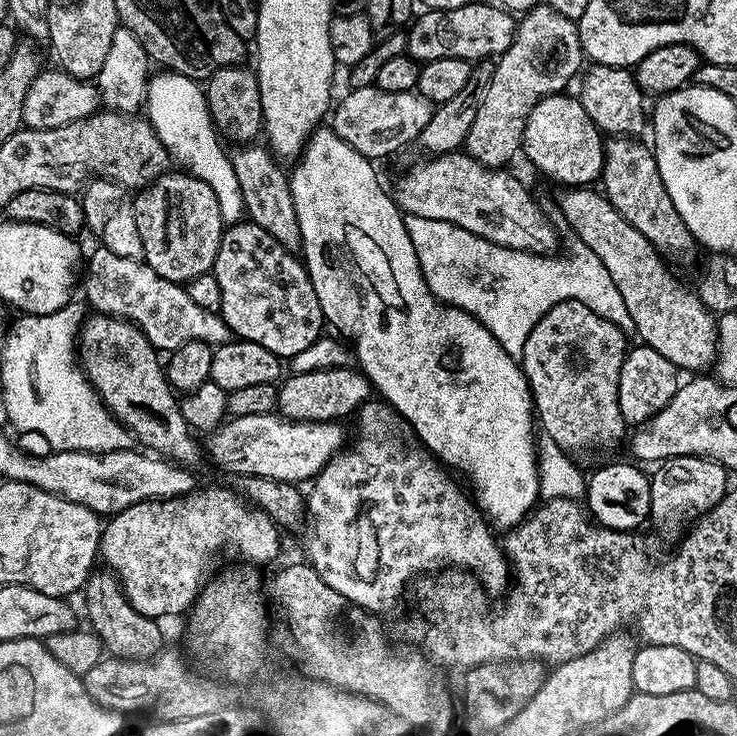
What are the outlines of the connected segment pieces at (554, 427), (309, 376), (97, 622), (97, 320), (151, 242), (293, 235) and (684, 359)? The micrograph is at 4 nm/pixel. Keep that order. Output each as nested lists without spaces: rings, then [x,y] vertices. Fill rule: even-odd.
[[[567,300],[566,302],[558,302],[558,306],[554,306],[548,313],[544,315],[534,326],[534,330],[530,330],[530,338],[526,338],[526,346],[524,347],[524,355],[522,357],[522,367],[524,376],[528,379],[528,389],[532,391],[532,403],[534,405],[534,416],[544,427],[543,435],[547,439],[554,441],[559,448],[564,449],[569,454],[577,454],[576,452],[588,452],[591,448],[612,448],[624,436],[626,425],[620,407],[618,406],[618,378],[622,374],[622,362],[628,355],[630,347],[629,337],[618,326],[614,326],[614,322],[610,322],[606,318],[602,318],[598,314],[594,314],[594,310],[590,310],[590,306],[582,306],[582,302],[577,300]]]
[[[356,366],[292,372],[289,377],[288,381],[285,379],[279,385],[276,394],[279,415],[289,420],[340,422],[343,421],[343,416],[351,417],[359,412],[360,407],[374,396],[372,383]]]
[[[110,570],[93,571],[82,589],[84,608],[88,611],[91,631],[103,644],[108,656],[120,656],[124,660],[148,660],[156,656],[165,647],[164,632],[157,621],[146,614],[138,614],[126,598],[120,585],[120,579]]]
[[[94,314],[79,329],[76,348],[80,368],[116,421],[135,439],[137,436],[149,453],[195,469],[200,456],[202,460],[201,441],[196,441],[199,439],[182,418],[180,400],[168,381],[159,353],[140,328],[114,316]]]
[[[169,170],[159,176],[153,184],[139,189],[135,193],[132,205],[134,206],[134,222],[142,238],[144,263],[150,265],[162,278],[184,286],[189,280],[212,270],[226,225],[218,208],[218,199],[215,198],[214,191],[210,190],[210,186],[200,181],[198,177],[189,175],[187,171],[176,171],[178,172]]]
[[[260,142],[237,147],[230,157],[238,178],[239,189],[242,190],[242,202],[247,219],[265,228],[274,238],[278,238],[278,242],[282,242],[284,248],[299,249],[298,214],[294,214],[294,200],[288,185],[289,173],[283,172],[276,165],[277,157]]]
[[[572,186],[560,196],[560,212],[564,215],[566,223],[572,227],[575,239],[585,244],[591,252],[598,254],[602,266],[610,274],[614,286],[618,286],[618,294],[622,294],[622,302],[626,302],[626,310],[630,318],[634,318],[636,327],[635,335],[640,336],[639,343],[645,348],[658,350],[662,358],[668,359],[677,370],[688,371],[688,374],[700,374],[711,369],[716,363],[716,321],[717,317],[703,304],[699,295],[688,288],[683,288],[678,281],[672,277],[672,272],[667,268],[665,257],[661,256],[659,250],[654,247],[610,202],[605,198],[603,191],[592,186]]]

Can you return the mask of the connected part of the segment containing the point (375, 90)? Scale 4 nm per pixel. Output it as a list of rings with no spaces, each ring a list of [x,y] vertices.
[[[375,86],[352,88],[341,100],[339,97],[338,103],[331,109],[330,127],[338,138],[342,138],[342,142],[354,146],[358,154],[368,157],[373,162],[380,162],[383,156],[406,147],[411,140],[412,143],[419,141],[433,111],[433,104],[415,90],[389,94]]]

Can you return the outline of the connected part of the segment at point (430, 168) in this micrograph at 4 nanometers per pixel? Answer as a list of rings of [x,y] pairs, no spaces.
[[[463,150],[445,152],[424,158],[394,188],[394,199],[401,213],[450,222],[478,234],[503,248],[533,252],[546,256],[557,251],[556,228],[544,217],[528,188],[504,168],[488,168]]]

